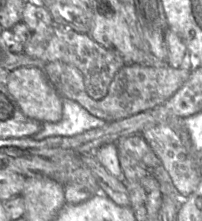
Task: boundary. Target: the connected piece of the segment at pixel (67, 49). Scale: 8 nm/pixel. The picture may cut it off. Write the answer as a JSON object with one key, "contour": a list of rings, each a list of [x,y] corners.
{"contour":[[[54,21],[45,29],[32,32],[24,44],[23,52],[46,64],[61,61],[74,65],[82,73],[87,94],[94,100],[100,100],[106,96],[113,77],[125,65],[119,54],[98,44],[88,33],[75,32],[70,27]]]}

